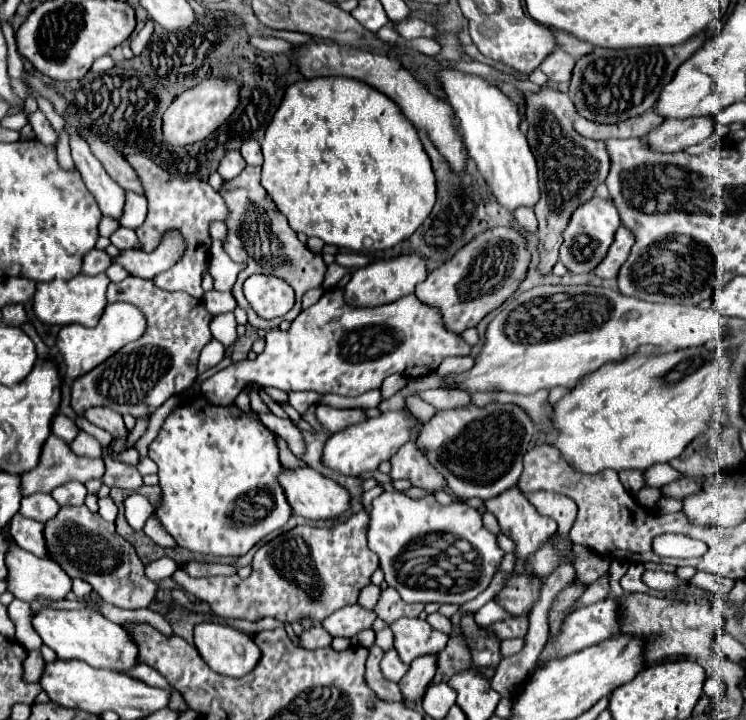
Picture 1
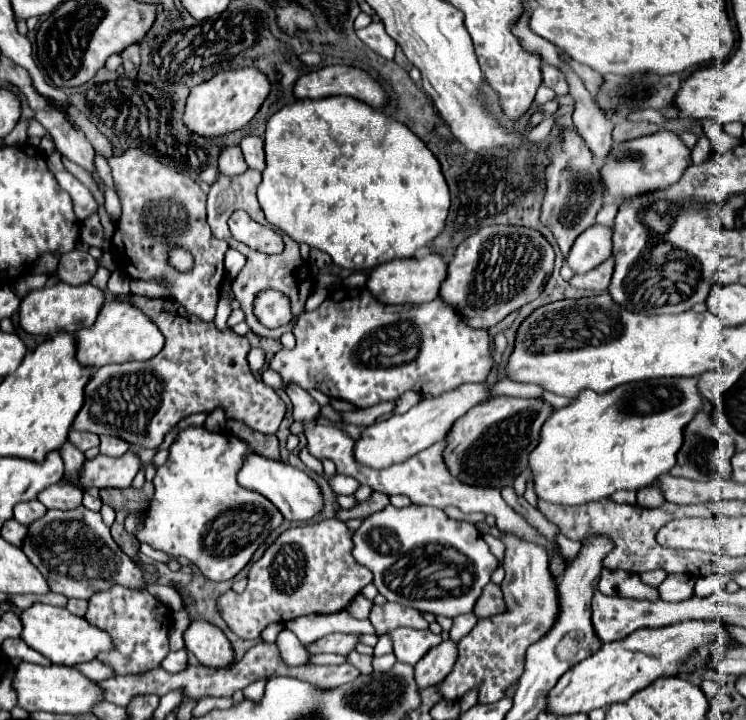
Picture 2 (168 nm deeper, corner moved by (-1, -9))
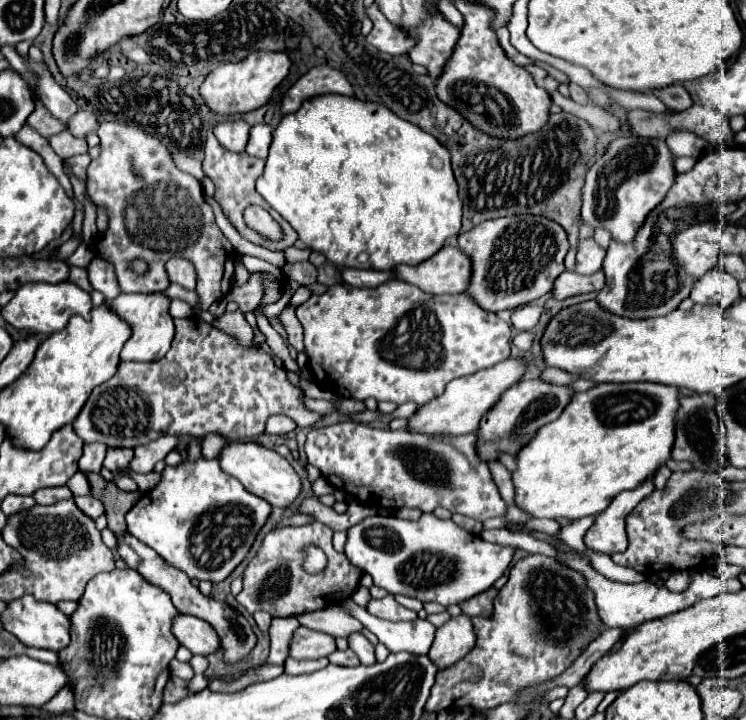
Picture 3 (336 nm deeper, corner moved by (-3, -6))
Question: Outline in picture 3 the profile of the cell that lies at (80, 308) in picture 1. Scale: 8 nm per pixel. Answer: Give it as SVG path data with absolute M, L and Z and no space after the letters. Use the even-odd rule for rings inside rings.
M28 282L18 288L16 296L2 308L2 316L8 324L12 324L18 330L26 330L32 334L52 334L66 326L68 318L78 314L82 318L90 318L92 312L92 298L88 292L84 292L74 282L60 282L60 284L48 284L48 282Z

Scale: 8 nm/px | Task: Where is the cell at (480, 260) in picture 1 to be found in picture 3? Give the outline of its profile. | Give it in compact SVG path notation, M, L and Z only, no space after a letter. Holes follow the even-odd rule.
M508 216L486 220L458 236L458 248L472 260L472 276L466 292L486 312L514 310L530 304L552 290L554 280L564 272L568 240L562 226L540 216Z

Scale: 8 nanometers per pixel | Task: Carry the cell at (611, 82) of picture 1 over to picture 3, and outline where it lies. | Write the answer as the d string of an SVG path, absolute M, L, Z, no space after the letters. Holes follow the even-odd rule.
M672 84L672 86L664 86L654 90L654 94L674 112L682 112L686 108L692 106L692 98L690 94L684 90L682 84Z

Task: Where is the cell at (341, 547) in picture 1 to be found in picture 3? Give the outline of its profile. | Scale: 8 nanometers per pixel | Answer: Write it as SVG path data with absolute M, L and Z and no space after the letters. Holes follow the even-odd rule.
M314 522L306 526L284 526L276 528L270 534L266 534L264 542L264 554L262 548L254 556L254 560L248 564L244 572L244 588L236 596L236 600L250 612L264 610L270 616L300 616L306 612L320 610L324 606L342 604L352 596L352 592L358 588L362 570L350 564L346 554L336 552L332 546L332 530L326 524ZM308 546L318 546L324 550L328 564L322 572L310 574L304 570L304 550Z

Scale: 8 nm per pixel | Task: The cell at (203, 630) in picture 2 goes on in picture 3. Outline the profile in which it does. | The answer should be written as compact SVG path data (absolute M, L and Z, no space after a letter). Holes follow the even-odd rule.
M176 616L176 622L172 624L172 634L178 638L182 646L186 646L192 654L214 654L220 650L220 638L212 626L196 616Z

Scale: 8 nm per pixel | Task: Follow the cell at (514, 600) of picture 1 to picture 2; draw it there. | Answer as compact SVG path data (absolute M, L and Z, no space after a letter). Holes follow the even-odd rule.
M488 583L480 595L480 599L476 601L474 605L474 615L478 619L486 619L486 617L492 617L492 615L498 615L506 611L506 605L504 605L504 599L502 599L502 591L500 591L500 585L494 585L494 583Z

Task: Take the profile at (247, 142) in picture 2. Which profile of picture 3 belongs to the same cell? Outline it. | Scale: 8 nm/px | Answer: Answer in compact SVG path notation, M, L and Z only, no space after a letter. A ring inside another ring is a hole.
M266 124L250 128L250 138L246 146L246 154L256 156L256 158L266 158L268 156L268 146L272 142L272 128Z

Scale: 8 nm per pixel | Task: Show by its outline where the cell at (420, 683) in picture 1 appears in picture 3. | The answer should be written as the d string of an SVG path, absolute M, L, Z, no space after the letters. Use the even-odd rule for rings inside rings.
M464 614L450 618L448 624L436 630L436 638L428 652L428 658L436 662L440 670L448 668L460 658L464 658L466 652L472 650L474 642L476 642L476 636L472 632L470 618Z

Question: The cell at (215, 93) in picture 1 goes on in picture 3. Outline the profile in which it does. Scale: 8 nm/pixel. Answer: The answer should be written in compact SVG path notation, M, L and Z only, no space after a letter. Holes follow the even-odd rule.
M252 52L240 62L230 62L218 66L210 72L200 86L200 96L206 106L220 116L238 116L252 110L258 110L270 102L274 88L286 78L290 70L290 58L286 52Z

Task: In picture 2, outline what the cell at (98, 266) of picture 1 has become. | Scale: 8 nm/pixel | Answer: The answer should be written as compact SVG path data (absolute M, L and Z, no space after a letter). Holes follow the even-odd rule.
M74 249L60 257L56 277L68 285L82 285L90 281L96 269L98 269L98 263L94 257L88 255L88 251Z

